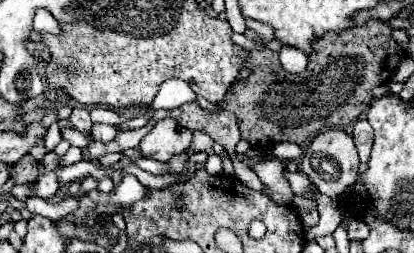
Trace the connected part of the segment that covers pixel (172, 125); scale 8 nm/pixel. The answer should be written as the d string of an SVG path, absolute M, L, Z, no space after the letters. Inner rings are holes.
M164 118L156 122L152 132L142 138L138 148L144 158L168 162L172 156L188 150L190 144L192 144L192 132L180 128L174 118Z

